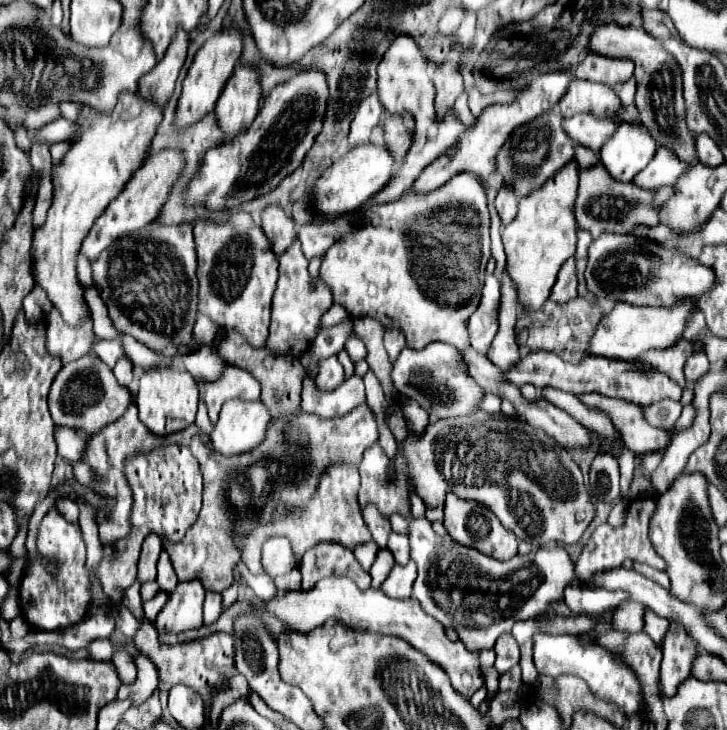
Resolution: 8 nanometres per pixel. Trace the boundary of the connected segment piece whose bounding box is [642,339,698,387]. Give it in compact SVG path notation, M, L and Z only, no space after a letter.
M680 339L674 347L670 347L670 351L648 351L648 355L642 355L642 359L646 359L646 363L650 363L658 371L666 373L676 383L682 383L682 387L684 387L682 367L686 363L686 357L694 351L698 351L696 345L690 345L686 339Z

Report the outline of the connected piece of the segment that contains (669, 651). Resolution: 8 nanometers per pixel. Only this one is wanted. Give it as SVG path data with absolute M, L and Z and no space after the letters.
M670 627L666 639L662 645L662 669L660 669L662 691L660 693L662 697L674 697L678 691L678 683L690 677L690 663L694 655L698 655L698 649L694 645L694 639L682 635L682 631L674 631L674 627Z

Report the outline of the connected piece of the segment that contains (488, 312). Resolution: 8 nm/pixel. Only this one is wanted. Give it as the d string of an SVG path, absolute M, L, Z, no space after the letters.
M488 275L484 293L482 293L482 301L468 321L470 345L482 355L486 355L486 351L490 349L490 343L498 331L498 315L496 315L498 299L500 299L500 285L494 275Z

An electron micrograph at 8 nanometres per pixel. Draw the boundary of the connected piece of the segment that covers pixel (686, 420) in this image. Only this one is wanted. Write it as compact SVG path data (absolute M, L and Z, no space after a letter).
M689 403L684 407L684 411L682 411L682 415L680 415L680 419L676 421L676 425L674 425L674 433L678 433L682 427L686 427L686 425L690 425L694 421L694 406L692 403Z

